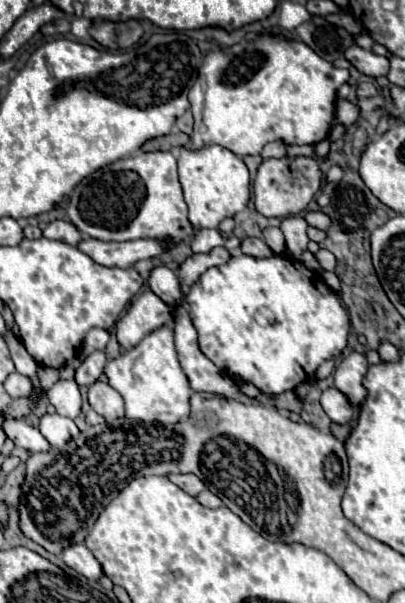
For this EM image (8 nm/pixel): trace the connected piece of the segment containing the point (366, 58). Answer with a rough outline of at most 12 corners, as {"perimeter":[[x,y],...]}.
{"perimeter":[[358,45],[344,55],[350,65],[370,77],[388,73],[388,57]]}

